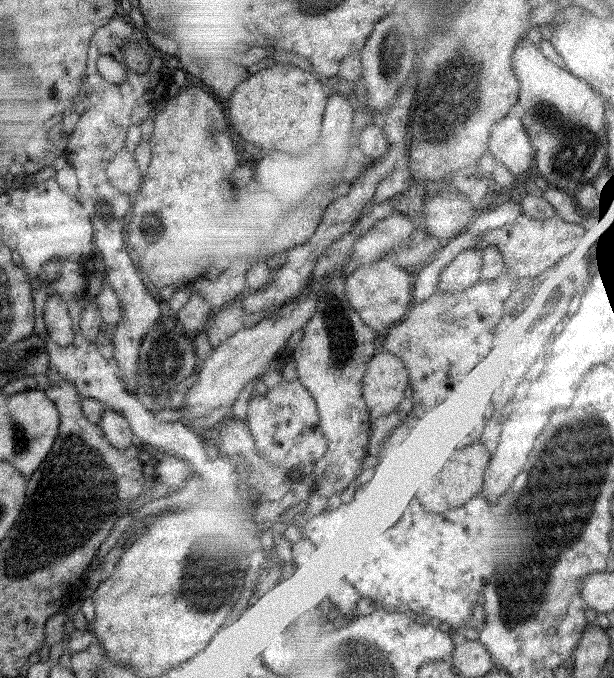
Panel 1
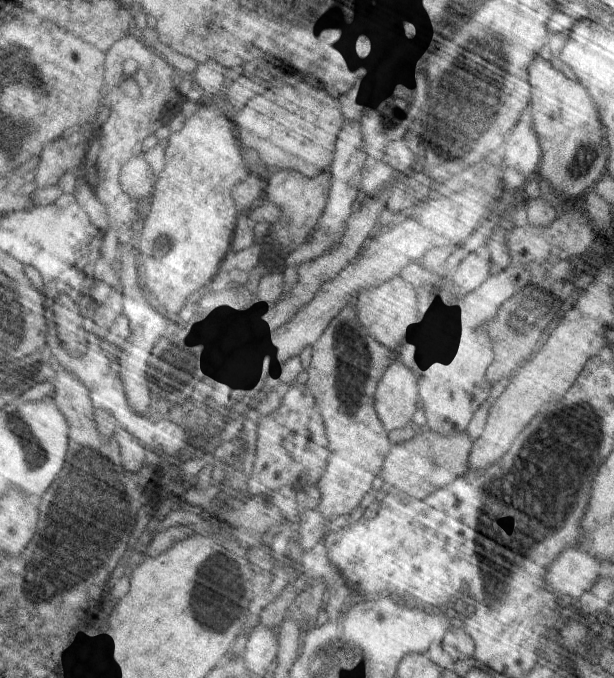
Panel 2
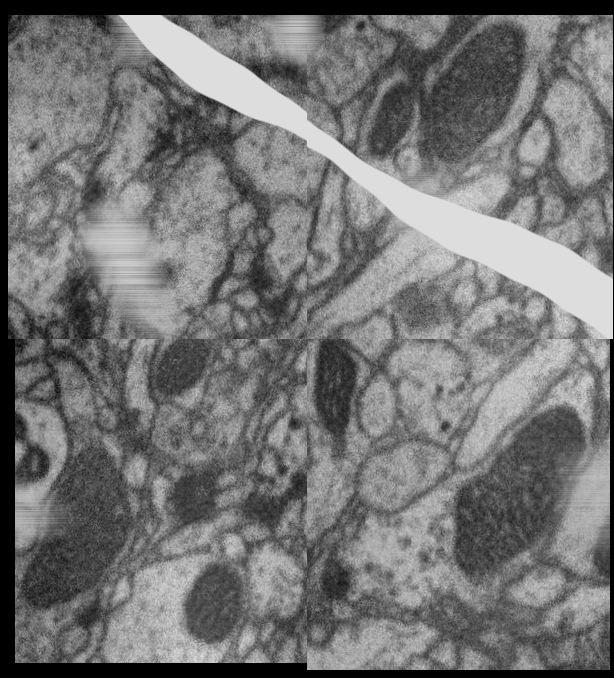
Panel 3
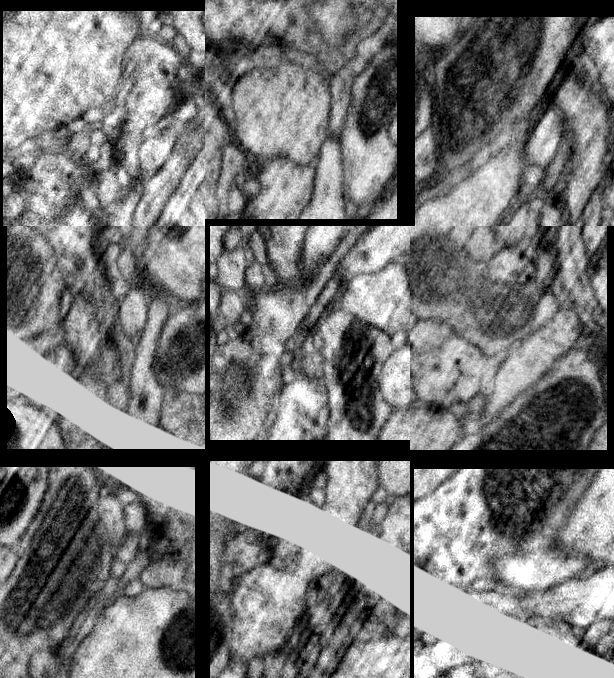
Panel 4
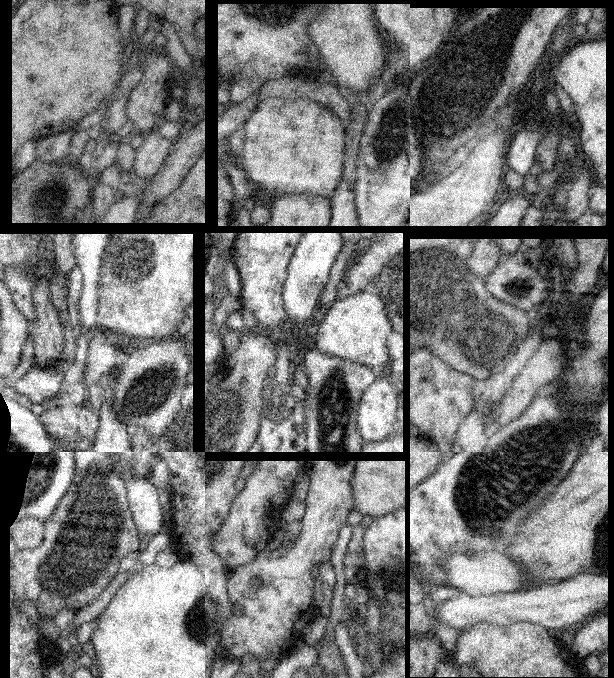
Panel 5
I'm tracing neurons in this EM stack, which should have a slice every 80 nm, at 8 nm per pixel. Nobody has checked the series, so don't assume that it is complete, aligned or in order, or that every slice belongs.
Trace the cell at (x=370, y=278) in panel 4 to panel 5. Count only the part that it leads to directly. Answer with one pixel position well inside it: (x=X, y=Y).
(x=356, y=329)

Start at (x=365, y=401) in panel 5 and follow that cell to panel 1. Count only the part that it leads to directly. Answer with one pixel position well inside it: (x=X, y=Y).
(x=385, y=381)

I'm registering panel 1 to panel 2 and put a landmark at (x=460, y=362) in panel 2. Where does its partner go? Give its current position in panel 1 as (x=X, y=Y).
(x=450, y=352)

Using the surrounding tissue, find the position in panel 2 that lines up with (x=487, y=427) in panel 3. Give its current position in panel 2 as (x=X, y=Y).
(x=503, y=418)

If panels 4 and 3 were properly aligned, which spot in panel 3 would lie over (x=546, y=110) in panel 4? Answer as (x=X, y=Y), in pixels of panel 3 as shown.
(x=535, y=118)

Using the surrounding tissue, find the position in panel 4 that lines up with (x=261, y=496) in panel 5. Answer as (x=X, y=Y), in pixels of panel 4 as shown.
(x=281, y=476)

